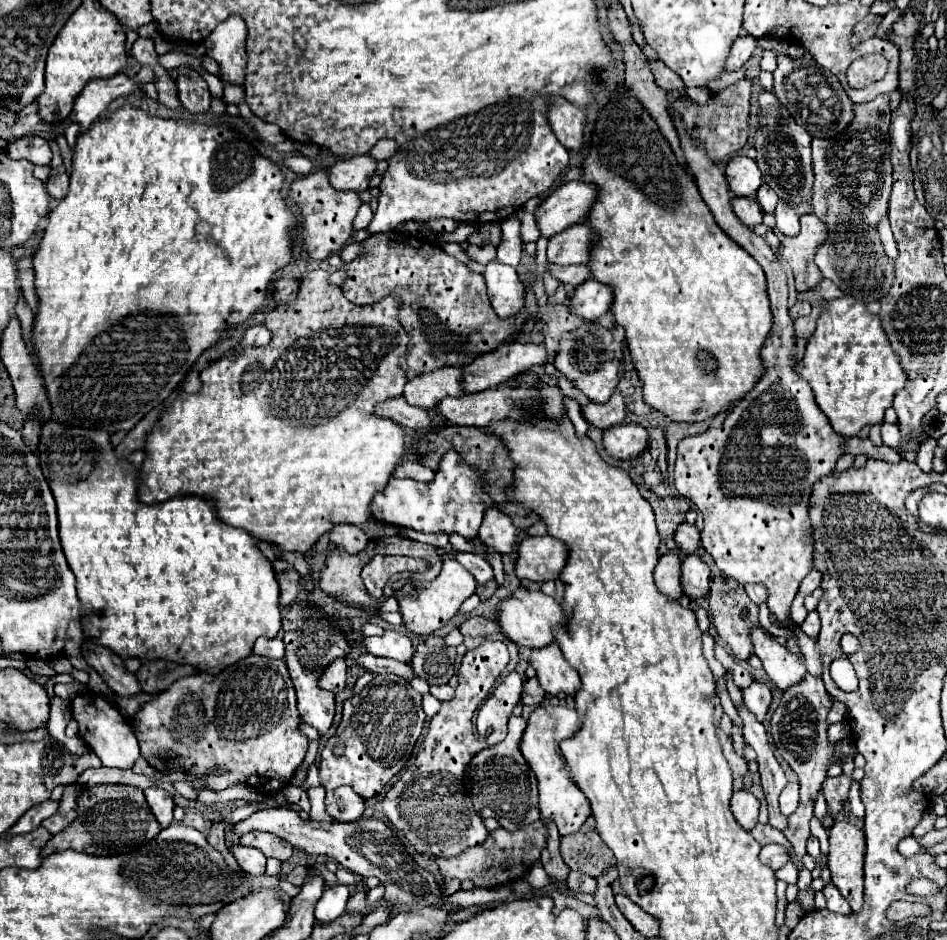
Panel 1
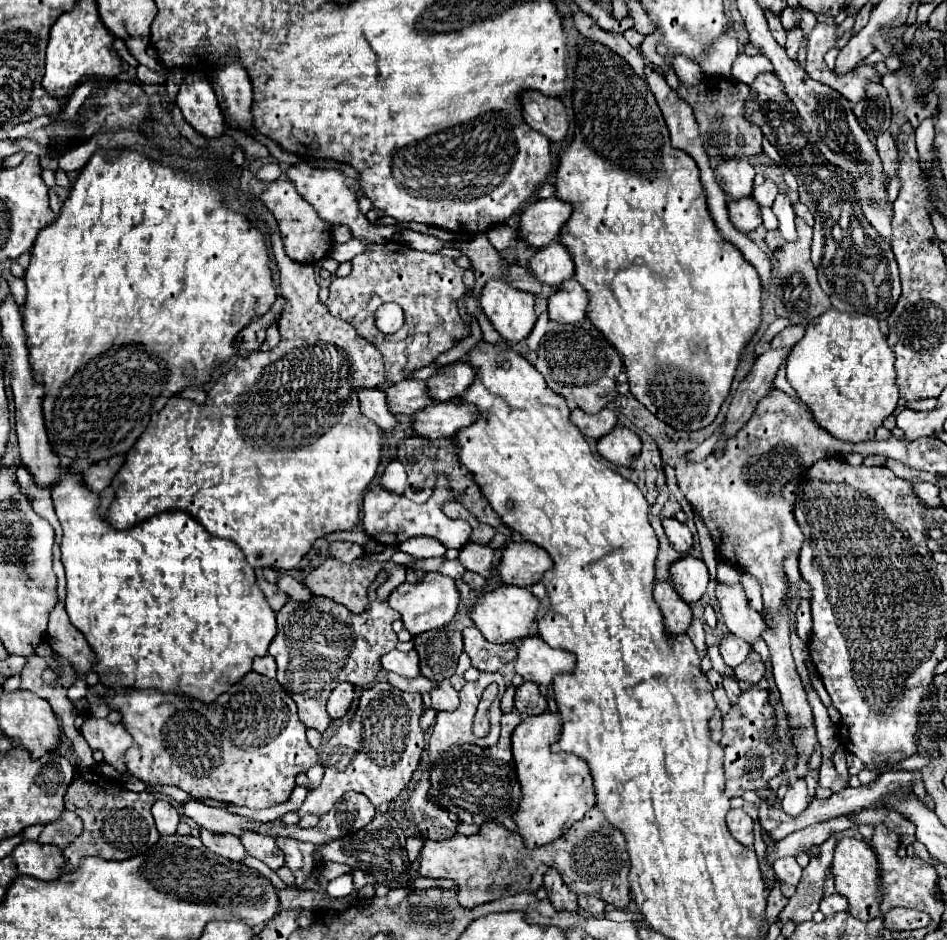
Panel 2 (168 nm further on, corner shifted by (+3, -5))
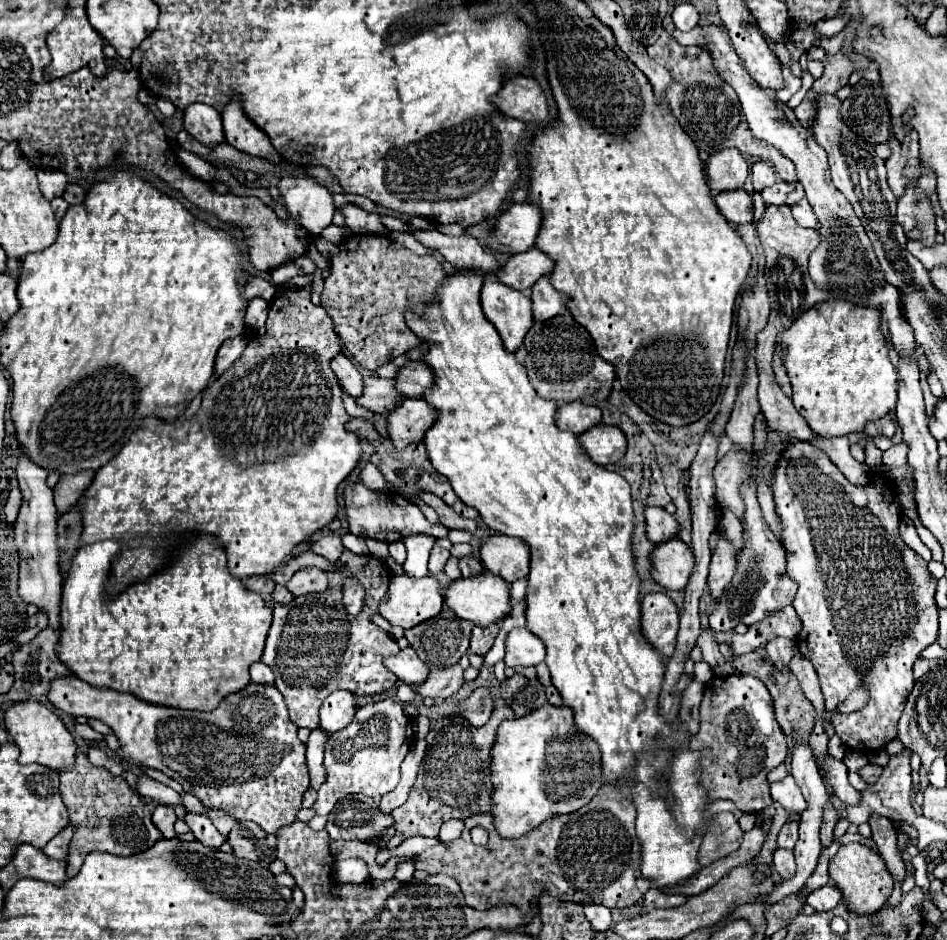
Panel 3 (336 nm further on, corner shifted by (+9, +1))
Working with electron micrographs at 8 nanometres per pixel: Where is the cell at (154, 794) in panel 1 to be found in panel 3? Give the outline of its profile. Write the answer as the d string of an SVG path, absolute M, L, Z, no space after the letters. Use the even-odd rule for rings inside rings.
M159 805L155 811L153 811L153 823L155 827L163 833L165 839L173 839L175 837L175 829L173 829L173 823L177 821L177 815L171 807L163 807Z

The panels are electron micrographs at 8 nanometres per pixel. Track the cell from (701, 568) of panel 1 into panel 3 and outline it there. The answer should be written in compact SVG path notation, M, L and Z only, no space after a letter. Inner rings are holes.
M677 537L655 545L655 549L649 553L649 561L651 561L651 577L661 587L677 591L685 589L695 565L691 547L687 547Z

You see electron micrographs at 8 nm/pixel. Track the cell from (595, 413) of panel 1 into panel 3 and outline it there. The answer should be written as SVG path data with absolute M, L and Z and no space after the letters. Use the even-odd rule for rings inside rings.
M581 401L559 405L555 423L563 431L571 431L575 435L585 433L587 429L601 423L601 409L595 405L583 405Z

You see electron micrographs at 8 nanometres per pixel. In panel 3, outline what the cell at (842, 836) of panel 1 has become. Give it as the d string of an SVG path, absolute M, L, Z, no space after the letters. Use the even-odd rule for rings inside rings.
M849 843L839 847L837 855L829 863L829 877L845 895L847 909L855 915L873 915L879 909L883 909L893 893L893 883L895 883L893 877L887 873L883 859L861 843Z

